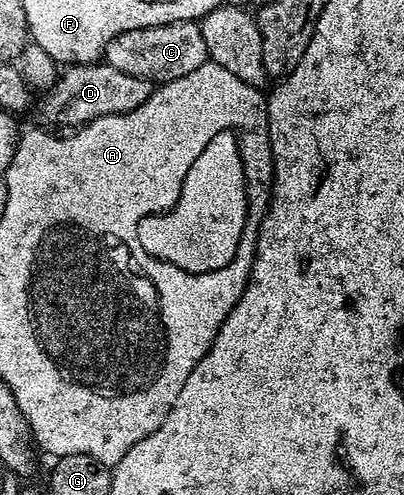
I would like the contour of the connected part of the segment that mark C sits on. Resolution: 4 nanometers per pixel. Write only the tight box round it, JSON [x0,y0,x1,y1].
[104,21,209,85]

